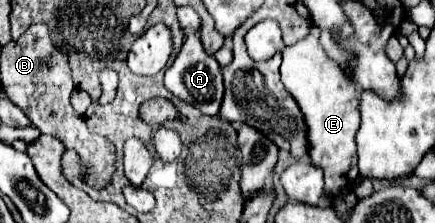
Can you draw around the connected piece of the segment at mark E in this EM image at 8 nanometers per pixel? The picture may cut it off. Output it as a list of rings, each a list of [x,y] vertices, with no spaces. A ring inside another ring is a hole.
[[[313,22],[309,34],[303,40],[283,50],[281,82],[305,114],[311,144],[309,158],[317,168],[325,172],[325,192],[329,196],[335,196],[343,188],[351,186],[349,168],[357,166],[355,134],[361,124],[361,90],[347,78],[345,68],[327,56],[319,42],[319,34],[321,28]]]

